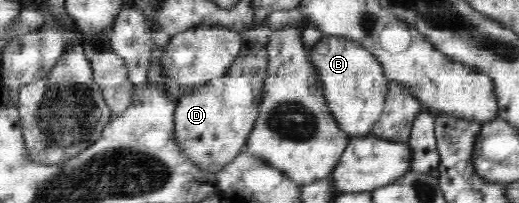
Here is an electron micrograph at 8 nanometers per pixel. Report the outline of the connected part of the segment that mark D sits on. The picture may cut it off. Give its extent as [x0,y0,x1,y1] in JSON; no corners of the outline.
[173,23,272,174]

